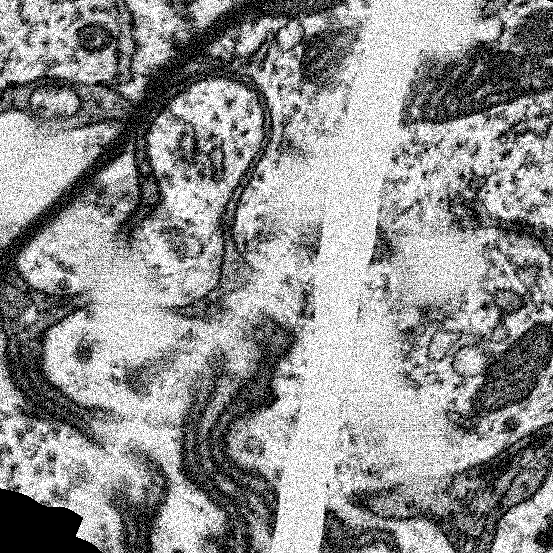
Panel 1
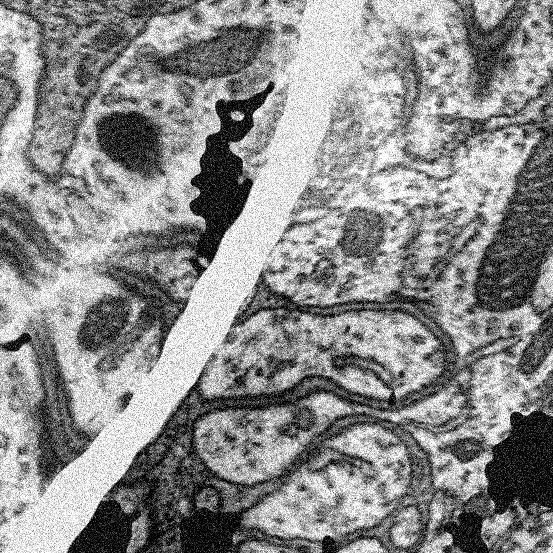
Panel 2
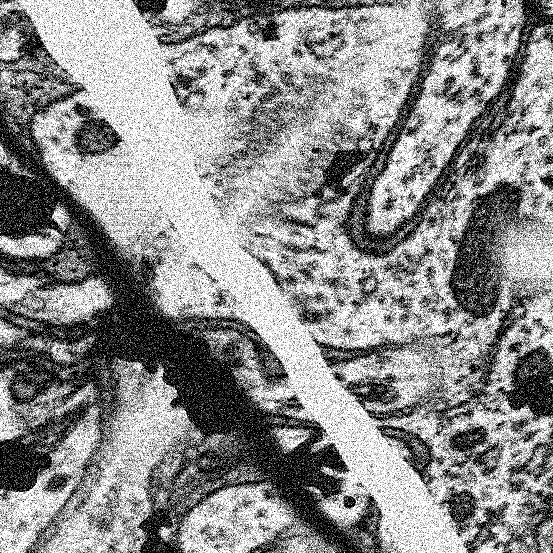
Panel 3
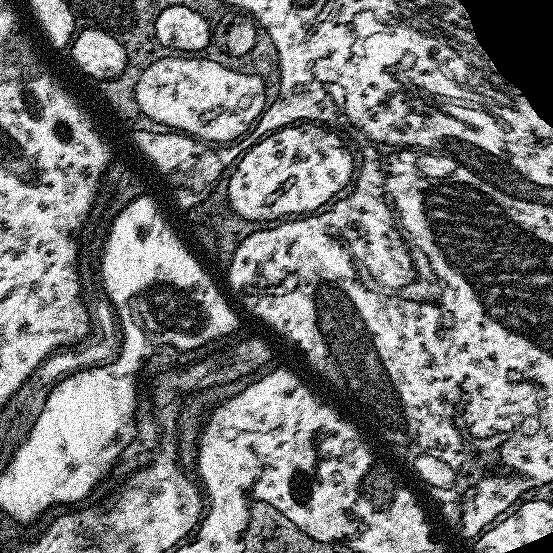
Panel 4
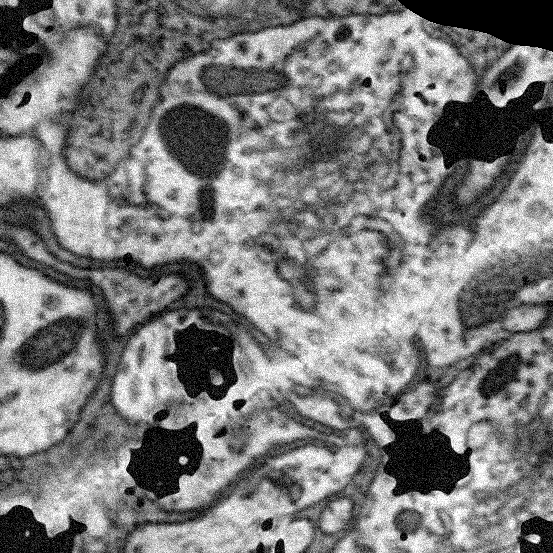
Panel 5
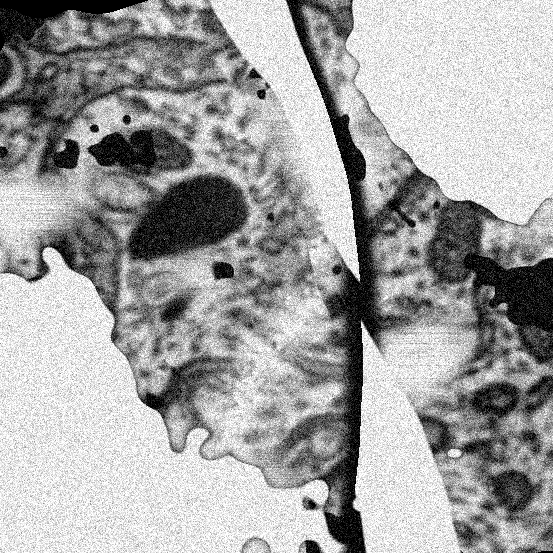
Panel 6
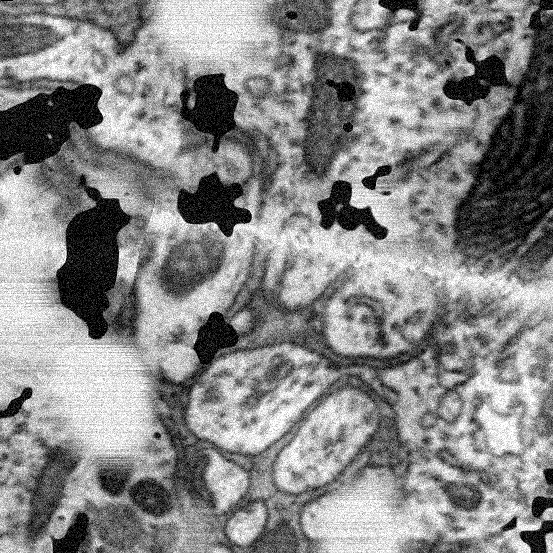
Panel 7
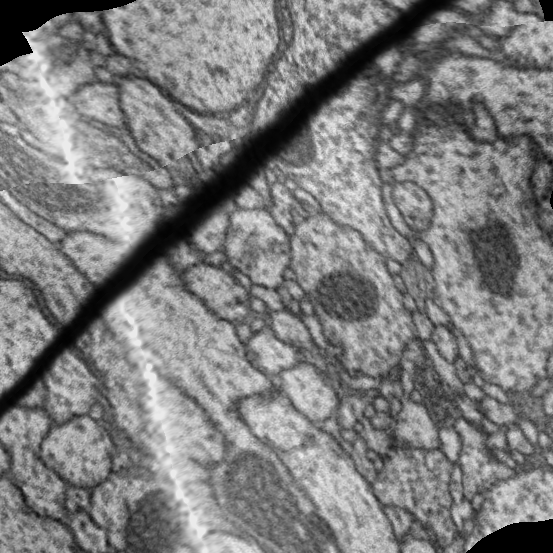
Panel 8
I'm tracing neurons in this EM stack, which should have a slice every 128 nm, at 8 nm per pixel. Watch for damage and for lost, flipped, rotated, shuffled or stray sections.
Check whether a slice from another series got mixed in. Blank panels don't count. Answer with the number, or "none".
8

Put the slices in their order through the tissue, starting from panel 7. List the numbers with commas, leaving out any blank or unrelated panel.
7, 4, 1, 2, 5, 3, 6

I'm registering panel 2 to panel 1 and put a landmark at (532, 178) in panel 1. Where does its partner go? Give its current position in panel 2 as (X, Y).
(475, 73)

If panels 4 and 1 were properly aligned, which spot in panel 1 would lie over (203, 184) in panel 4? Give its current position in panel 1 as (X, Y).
(134, 206)

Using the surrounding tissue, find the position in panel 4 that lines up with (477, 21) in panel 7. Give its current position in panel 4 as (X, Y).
(513, 428)

